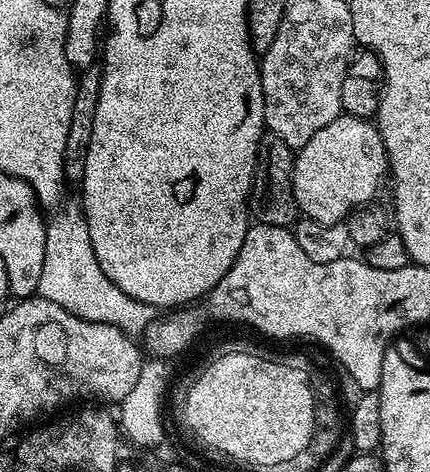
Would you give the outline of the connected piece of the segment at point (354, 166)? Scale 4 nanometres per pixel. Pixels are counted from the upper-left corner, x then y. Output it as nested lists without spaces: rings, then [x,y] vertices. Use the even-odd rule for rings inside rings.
[[[341,115],[295,153],[291,182],[298,212],[306,220],[338,225],[356,209],[370,206],[388,177],[387,152],[378,128],[366,117]]]

